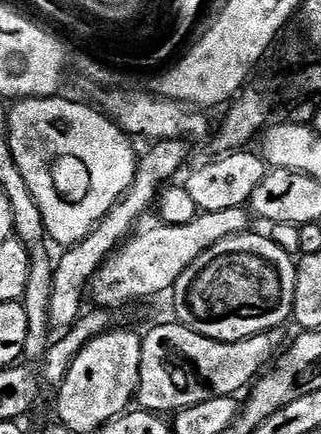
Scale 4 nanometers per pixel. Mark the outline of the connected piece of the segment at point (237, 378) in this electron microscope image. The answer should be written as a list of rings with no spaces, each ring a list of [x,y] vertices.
[[[177,320],[169,321],[150,329],[142,338],[136,402],[143,411],[149,413],[175,414],[207,400],[237,395],[240,393],[238,391],[242,388],[244,390],[281,353],[286,342],[281,327],[266,330],[242,341],[216,342],[192,332]]]

